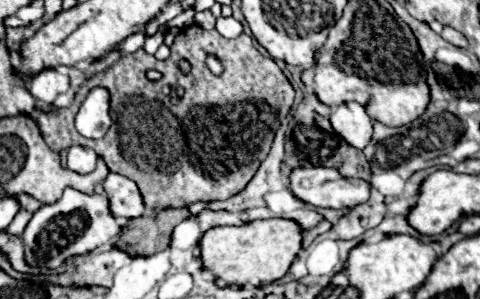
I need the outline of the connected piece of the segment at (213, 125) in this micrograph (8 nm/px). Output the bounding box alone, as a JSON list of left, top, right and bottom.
[32,24,294,210]

